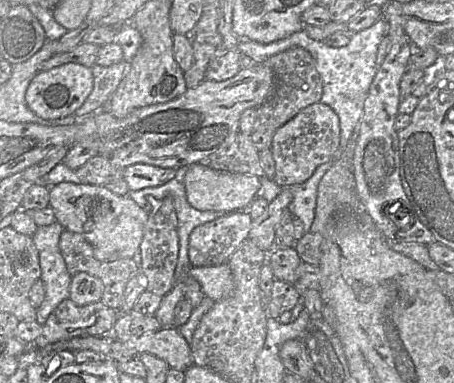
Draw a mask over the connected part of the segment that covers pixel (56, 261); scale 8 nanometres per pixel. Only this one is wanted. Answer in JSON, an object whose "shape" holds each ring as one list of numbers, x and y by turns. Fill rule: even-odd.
{"shape":[[58,222,40,226,32,236,38,250,41,277,45,288,45,297,41,306,36,308,36,321,42,326,50,314,65,299,69,298,71,274,59,248,61,233,64,231]]}

